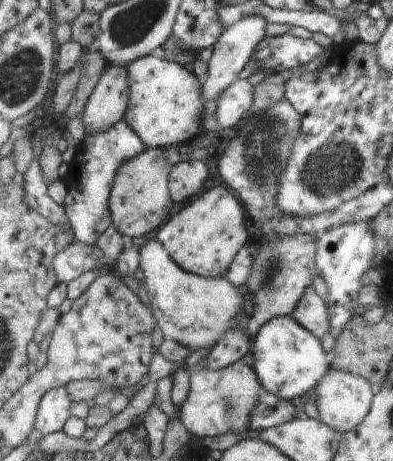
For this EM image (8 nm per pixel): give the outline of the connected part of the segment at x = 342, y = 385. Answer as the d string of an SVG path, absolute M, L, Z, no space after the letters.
M334 367L322 378L322 384L318 386L317 392L317 407L321 421L337 430L341 435L356 430L362 422L367 421L377 396L373 385L365 377L352 374L352 372L334 370Z

